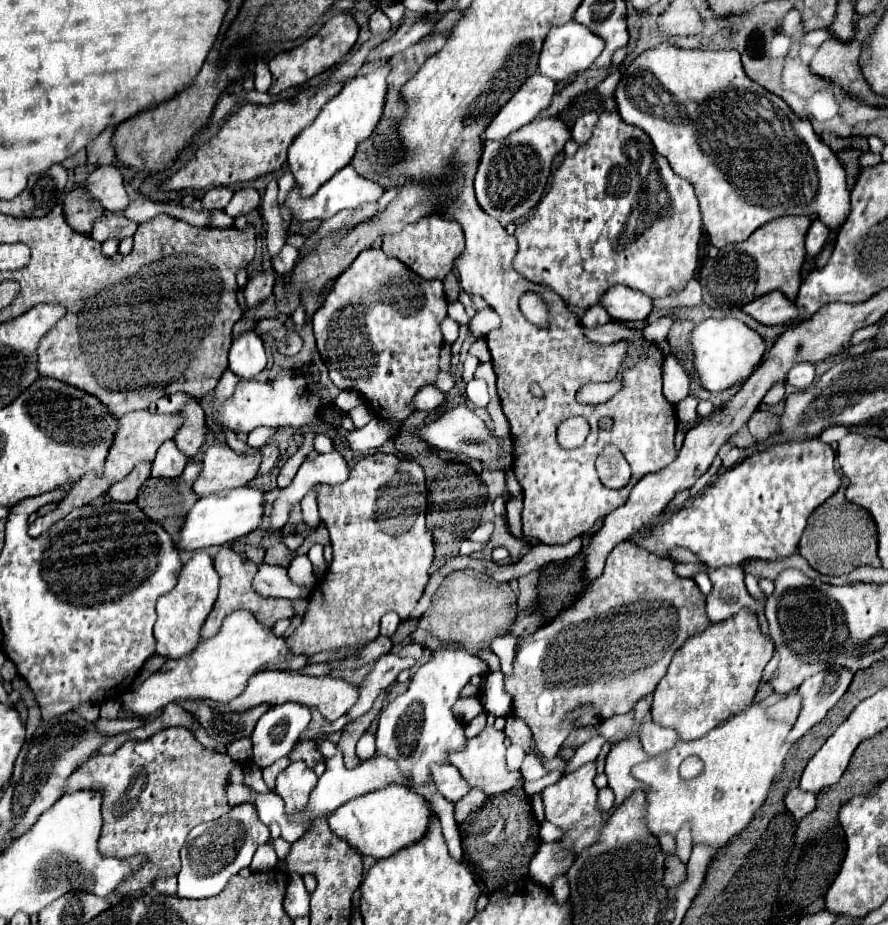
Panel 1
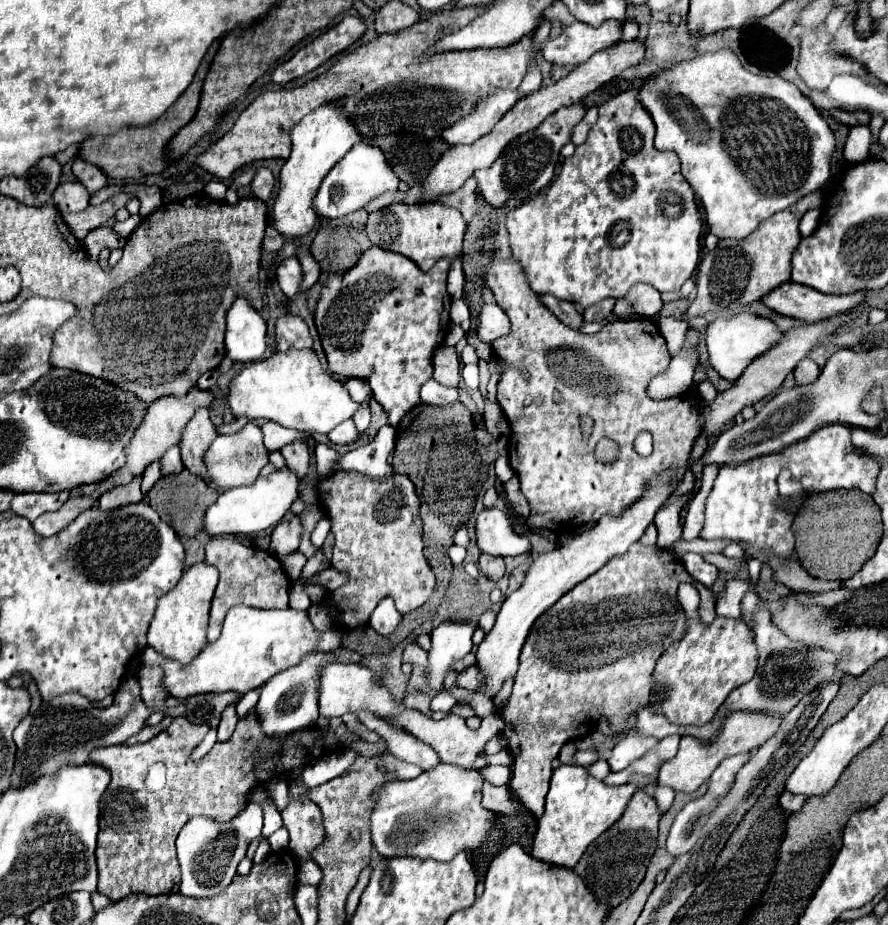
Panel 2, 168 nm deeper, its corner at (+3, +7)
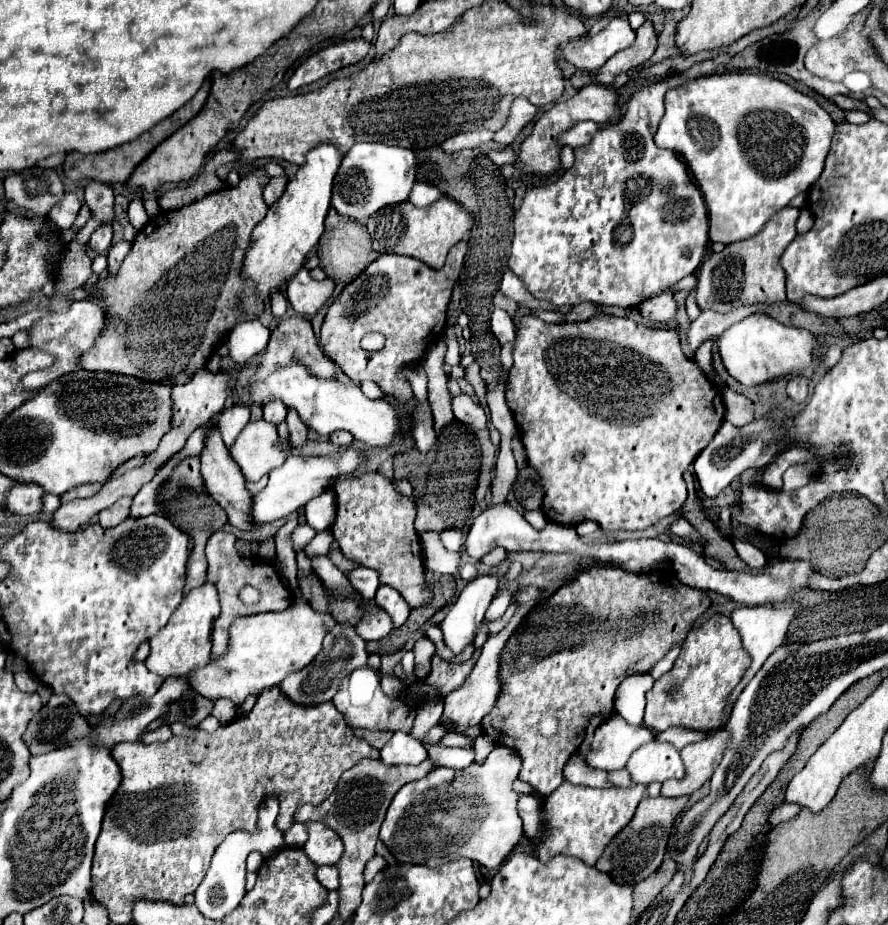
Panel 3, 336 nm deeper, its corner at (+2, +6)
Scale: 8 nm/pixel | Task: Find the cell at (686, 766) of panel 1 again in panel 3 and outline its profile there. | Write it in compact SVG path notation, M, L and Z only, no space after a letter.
M721 728L709 734L705 740L685 746L681 750L681 758L685 764L685 778L663 782L661 794L677 798L677 796L689 796L691 792L701 788L711 778L717 764L721 762L727 742L729 734Z

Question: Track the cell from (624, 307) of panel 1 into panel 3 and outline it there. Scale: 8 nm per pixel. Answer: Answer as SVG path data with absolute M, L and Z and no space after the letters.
M661 292L649 300L645 300L639 306L639 312L643 318L653 320L653 322L667 322L673 320L677 314L677 302L671 292Z

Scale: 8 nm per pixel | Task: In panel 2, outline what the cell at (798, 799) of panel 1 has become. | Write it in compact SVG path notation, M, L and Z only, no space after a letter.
M784 791L784 793L780 795L780 805L782 805L786 811L790 811L790 813L800 811L800 807L804 807L804 803L806 803L806 797L804 797L804 795L794 795L794 793L790 793L790 791Z

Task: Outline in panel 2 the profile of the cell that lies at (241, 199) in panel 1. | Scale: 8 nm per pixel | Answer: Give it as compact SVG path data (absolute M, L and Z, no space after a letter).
M266 167L256 169L256 175L254 175L252 183L250 183L250 193L252 193L256 199L266 201L266 199L270 197L272 187L274 187L274 177L272 177L270 169L266 169Z

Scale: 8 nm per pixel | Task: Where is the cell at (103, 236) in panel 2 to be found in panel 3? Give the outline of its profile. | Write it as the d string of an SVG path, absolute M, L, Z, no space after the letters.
M121 240L121 242L117 242L117 244L113 244L109 248L109 256L107 256L107 260L109 260L109 266L107 266L109 276L115 276L119 272L119 266L125 260L125 256L129 254L129 250L131 250L131 242L127 242L127 240Z

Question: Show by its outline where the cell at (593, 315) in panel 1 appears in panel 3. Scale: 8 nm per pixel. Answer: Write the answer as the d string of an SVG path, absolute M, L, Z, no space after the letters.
M581 302L581 304L573 306L573 308L565 314L565 320L563 320L563 322L585 322L585 320L589 320L595 312L597 312L597 308L595 308L591 302Z

